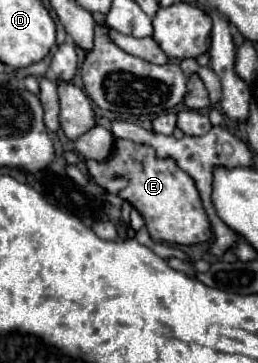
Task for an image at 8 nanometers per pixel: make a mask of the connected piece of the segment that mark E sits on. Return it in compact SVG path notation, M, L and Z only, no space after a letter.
M115 141L115 149L105 163L87 161L91 179L105 191L127 199L147 223L147 231L153 241L167 241L177 245L195 245L211 241L211 225L201 205L195 181L177 167L173 159L159 159L155 151L147 145L137 145L133 141Z

